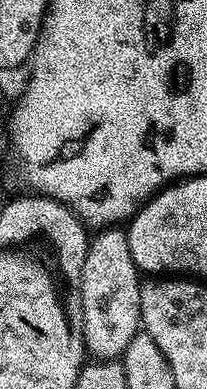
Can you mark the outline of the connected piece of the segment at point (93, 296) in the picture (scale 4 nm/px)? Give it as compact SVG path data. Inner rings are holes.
M105 226L89 241L81 271L81 326L85 347L99 358L115 358L142 327L142 277L131 258L129 237L121 226Z

